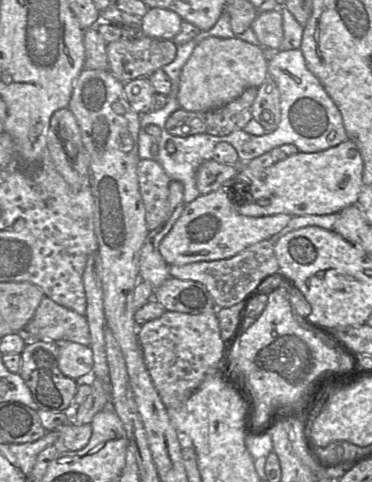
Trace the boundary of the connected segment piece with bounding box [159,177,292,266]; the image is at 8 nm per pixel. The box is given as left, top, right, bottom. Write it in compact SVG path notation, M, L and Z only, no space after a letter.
M237 177L225 181L218 190L200 194L185 206L159 246L160 254L169 266L231 258L251 245L269 240L289 223L292 216L288 214L261 217L240 214L232 203L231 196L229 199L229 191L236 180Z

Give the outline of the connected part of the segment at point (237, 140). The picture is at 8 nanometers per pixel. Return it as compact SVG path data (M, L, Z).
M300 48L275 54L268 61L268 75L272 77L280 93L281 119L277 129L255 136L239 128L221 140L235 148L241 163L247 163L284 144L293 144L300 152L315 153L349 139L340 110L319 79L307 68Z

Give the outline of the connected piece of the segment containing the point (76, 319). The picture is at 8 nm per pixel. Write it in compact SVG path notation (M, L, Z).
M45 296L23 331L26 339L91 346L87 318Z

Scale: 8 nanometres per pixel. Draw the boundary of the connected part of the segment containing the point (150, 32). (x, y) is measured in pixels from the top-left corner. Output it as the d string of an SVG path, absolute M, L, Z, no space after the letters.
M149 8L142 17L142 33L148 37L173 40L181 30L182 18L163 8Z

